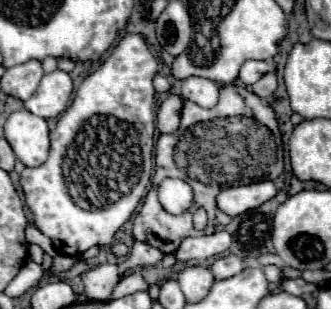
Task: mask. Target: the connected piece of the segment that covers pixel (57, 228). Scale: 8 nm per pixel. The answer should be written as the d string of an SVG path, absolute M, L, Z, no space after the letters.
M126 34L112 54L82 80L68 110L58 116L56 128L50 132L50 156L38 168L24 168L20 186L26 206L34 216L34 226L52 240L58 254L80 256L92 246L108 246L118 228L130 220L146 188L152 172L154 148L154 104L156 92L152 78L158 72L156 58L148 50L142 34Z

